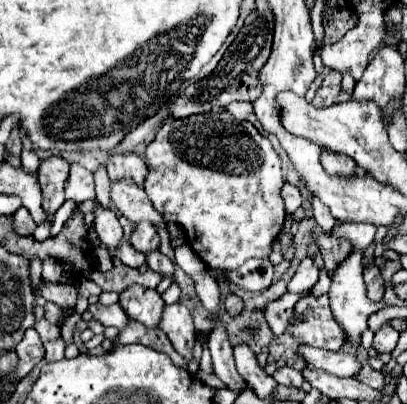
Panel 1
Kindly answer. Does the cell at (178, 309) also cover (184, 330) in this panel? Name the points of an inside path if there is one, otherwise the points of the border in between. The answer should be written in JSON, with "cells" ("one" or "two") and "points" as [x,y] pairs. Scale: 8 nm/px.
{"cells":"one","points":[[177,319]]}

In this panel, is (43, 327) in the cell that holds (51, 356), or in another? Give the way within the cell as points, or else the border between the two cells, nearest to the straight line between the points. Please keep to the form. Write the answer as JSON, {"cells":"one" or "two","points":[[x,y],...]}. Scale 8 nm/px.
{"cells":"two","points":[[43,343],[47,341],[57,340],[61,335]]}

